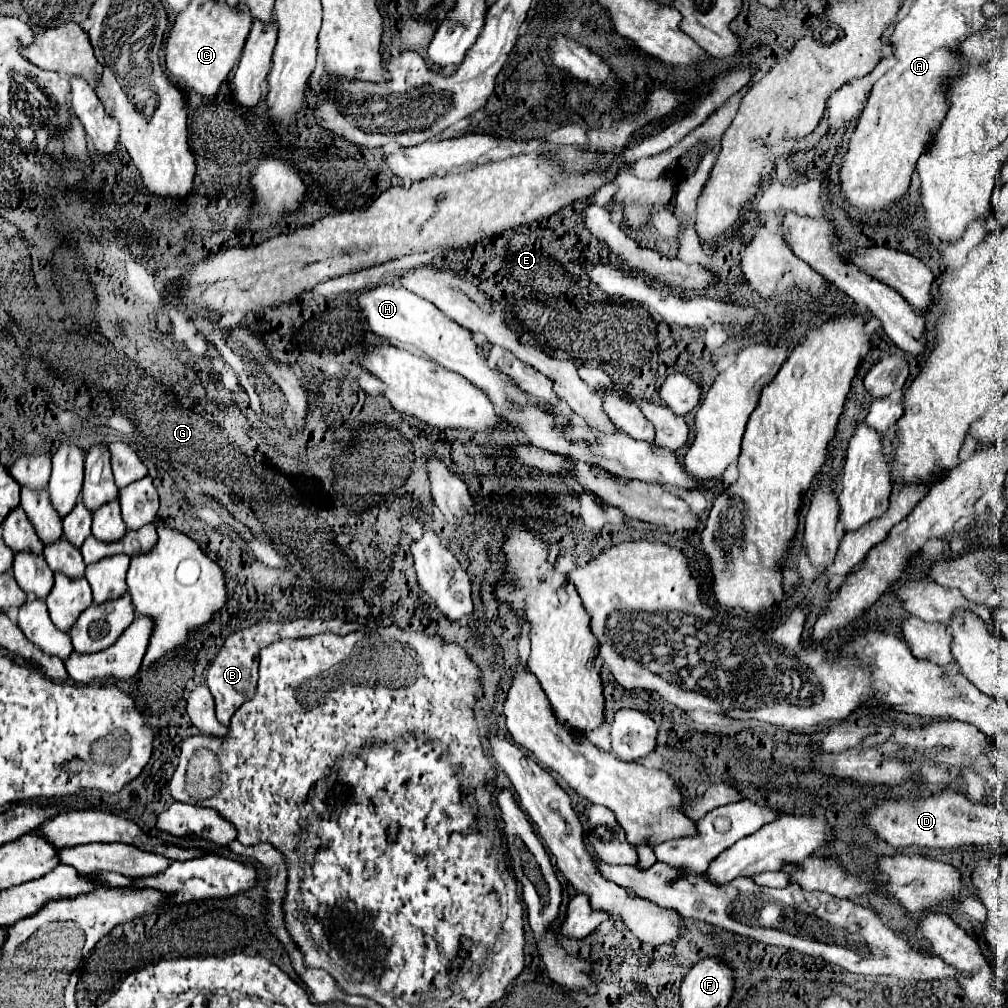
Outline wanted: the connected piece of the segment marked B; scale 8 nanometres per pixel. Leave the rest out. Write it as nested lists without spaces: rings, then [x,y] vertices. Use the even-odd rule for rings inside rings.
[[[331,618],[331,620],[285,620],[285,622],[257,622],[245,630],[237,630],[233,634],[229,634],[221,646],[221,650],[217,652],[217,656],[213,658],[209,670],[207,670],[207,686],[215,698],[215,708],[217,708],[217,720],[225,726],[229,726],[231,716],[235,714],[235,710],[247,702],[249,698],[253,698],[255,688],[257,688],[257,666],[259,666],[259,652],[261,646],[269,646],[273,642],[279,642],[283,638],[309,638],[315,636],[323,630],[335,632],[335,634],[349,634],[353,630],[359,630],[361,626],[357,622],[347,622],[347,620],[339,620],[339,618]]]

